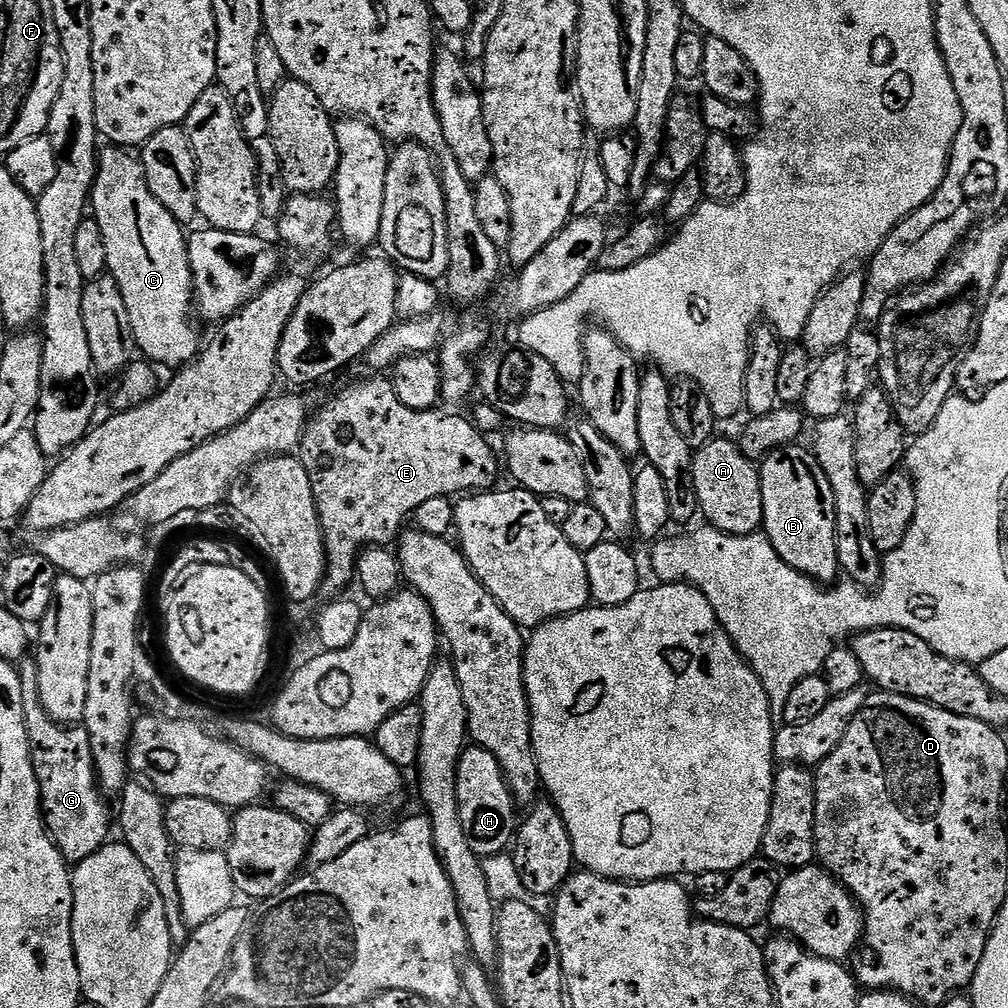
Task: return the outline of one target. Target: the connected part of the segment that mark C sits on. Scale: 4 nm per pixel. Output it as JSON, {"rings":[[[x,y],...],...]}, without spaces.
{"rings":[[[108,146],[105,149],[105,152],[103,149],[98,156],[96,183],[92,185],[90,208],[98,226],[102,226],[102,238],[106,238],[108,272],[117,280],[122,298],[125,299],[135,347],[153,365],[183,366],[195,360],[202,348],[200,332],[192,325],[194,289],[185,229],[171,216],[166,206],[151,193],[141,161],[131,151],[119,146]]]}

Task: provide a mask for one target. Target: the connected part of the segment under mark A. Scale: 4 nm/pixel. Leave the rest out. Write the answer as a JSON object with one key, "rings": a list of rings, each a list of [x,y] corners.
{"rings":[[[713,438],[692,457],[694,490],[698,490],[699,515],[705,516],[713,528],[728,535],[740,536],[759,533],[764,523],[762,510],[762,482],[757,461],[742,452],[735,439]]]}

